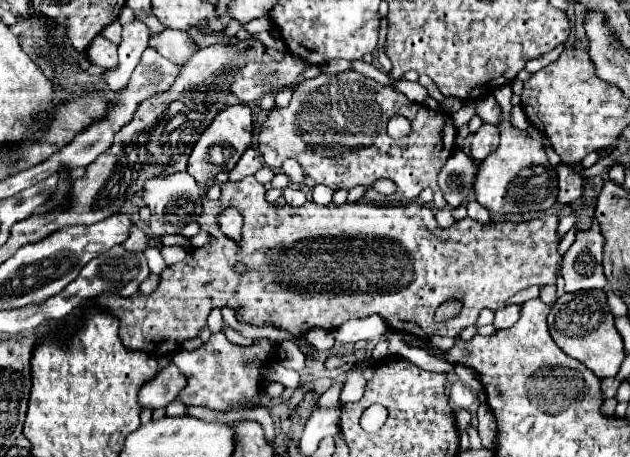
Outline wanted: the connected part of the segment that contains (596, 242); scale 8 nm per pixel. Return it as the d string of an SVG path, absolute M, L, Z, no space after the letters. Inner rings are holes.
M596 222L590 226L590 230L582 230L576 234L574 244L562 260L562 278L566 284L566 292L606 286L606 278L602 272L602 248L604 236Z

